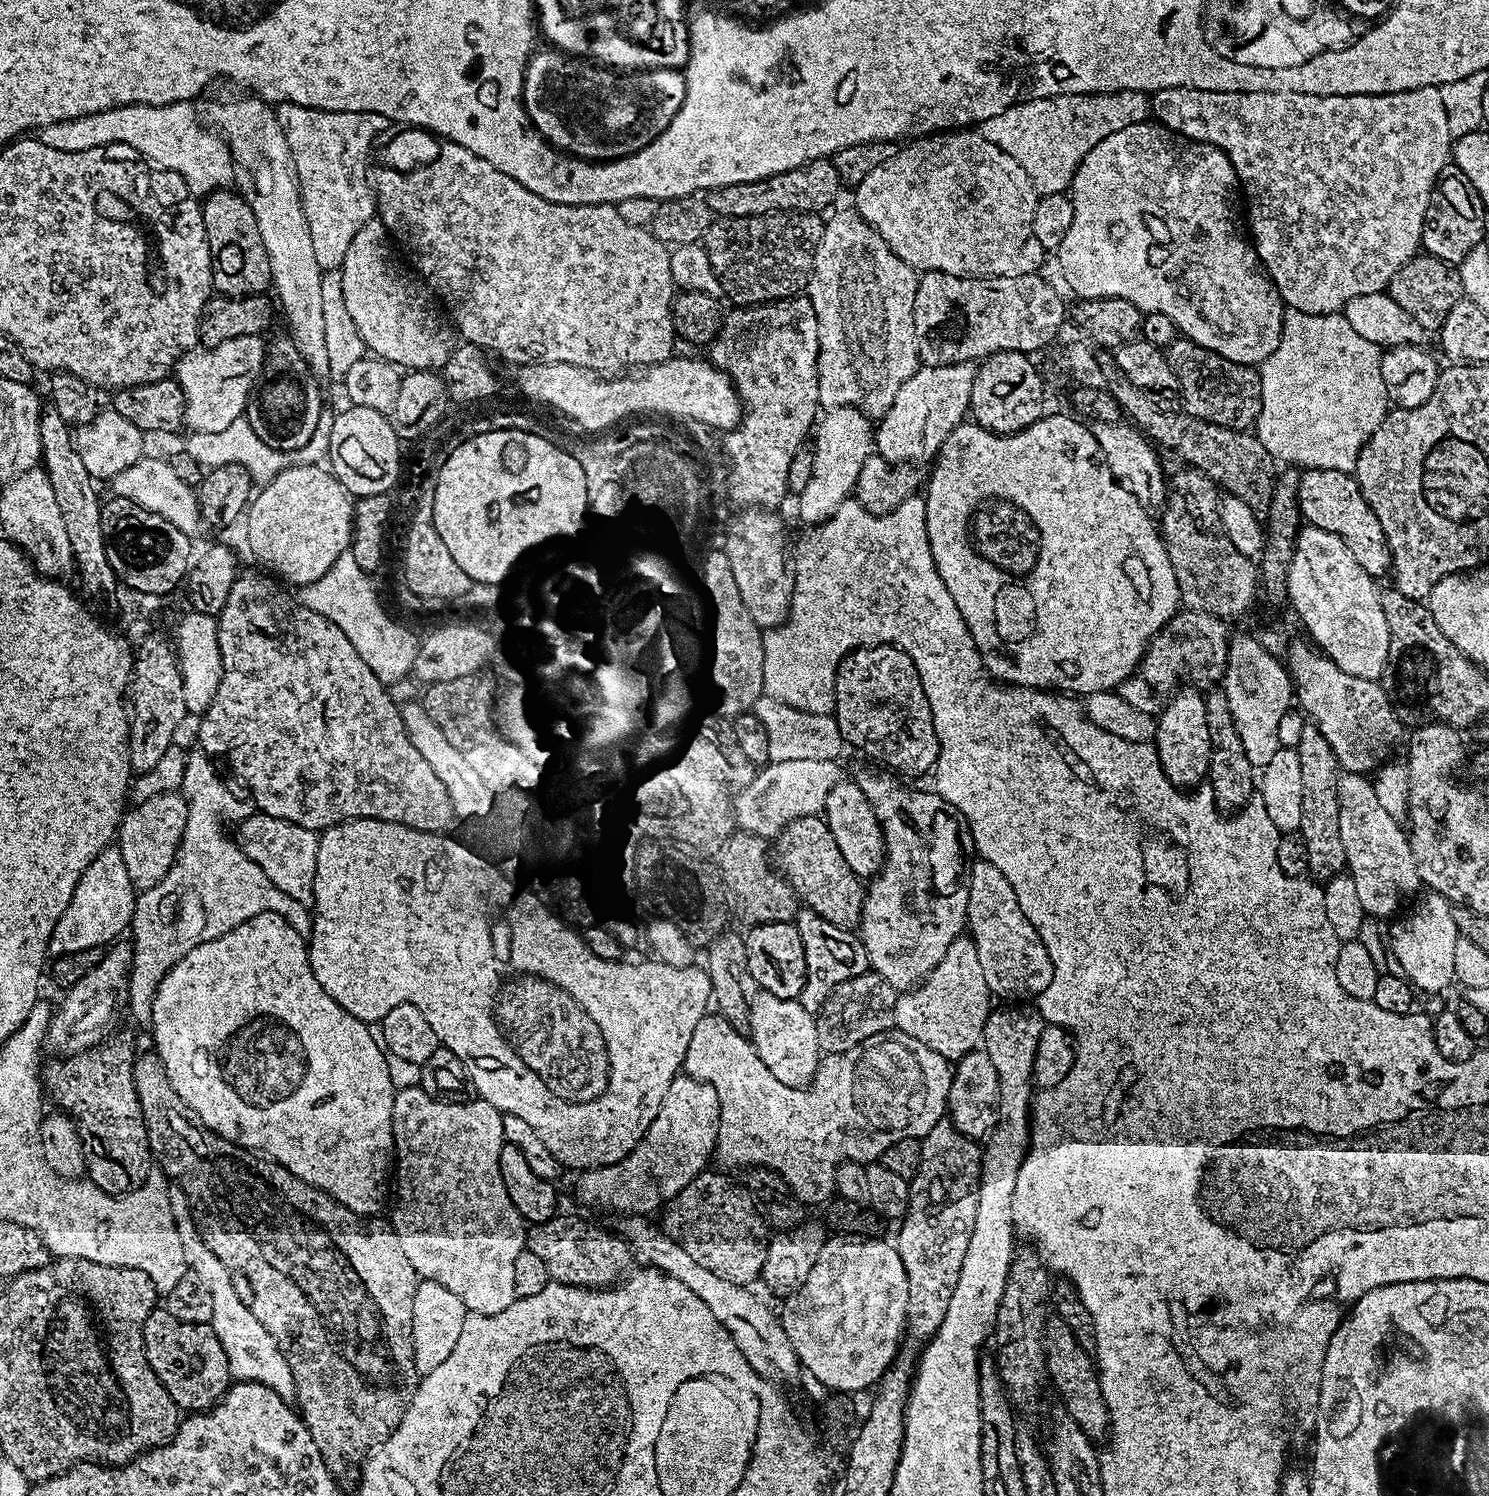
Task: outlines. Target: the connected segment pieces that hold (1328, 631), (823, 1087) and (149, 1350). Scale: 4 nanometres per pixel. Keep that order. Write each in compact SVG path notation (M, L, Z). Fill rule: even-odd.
M1301 527L1288 575L1290 608L1300 615L1301 622L1308 627L1307 635L1315 641L1319 651L1332 659L1343 672L1358 678L1379 681L1383 677L1384 667L1388 661L1390 630L1386 626L1386 614L1382 614L1380 592L1376 584L1374 577L1366 574L1366 570L1362 570L1362 566L1354 562L1350 550L1346 550L1346 546L1338 537L1321 528Z
M706 1014L698 1026L694 1026L682 1068L687 1075L710 1085L718 1094L720 1125L715 1159L720 1159L725 1169L759 1166L776 1172L806 1206L823 1205L833 1199L836 1167L841 1162L854 1160L867 1165L879 1161L894 1142L902 1142L902 1138L920 1140L939 1120L945 1119L954 1071L946 1057L922 1046L918 1038L889 1030L845 1052L827 1053L807 1088L785 1086L766 1070L766 1062L758 1058L751 1039L719 1014Z
M162 1306L153 1308L150 1318L146 1318L144 1356L174 1402L189 1413L211 1409L230 1387L226 1350L222 1350L212 1325L182 1322Z

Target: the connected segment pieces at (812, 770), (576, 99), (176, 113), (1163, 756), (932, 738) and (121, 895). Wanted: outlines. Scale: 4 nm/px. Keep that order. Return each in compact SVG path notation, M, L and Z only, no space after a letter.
M801 758L794 761L767 763L757 771L750 786L739 789L734 796L734 820L743 831L775 838L790 822L807 816L820 816L826 798L834 786L841 783L839 763L836 760Z
M539 52L524 71L524 109L533 128L553 148L573 158L607 162L645 148L663 134L686 98L683 71L675 68L624 71L580 62L577 68L554 73L548 88L552 68L547 54Z
M190 102L162 106L127 104L96 112L93 116L46 126L42 129L42 139L45 144L54 146L54 150L71 152L102 148L106 144L124 144L153 165L158 164L182 176L187 181L187 193L203 198L211 192L231 187L236 180L236 171L227 143L200 124L193 107L195 105Z
M1180 690L1168 701L1156 722L1156 753L1166 778L1178 789L1192 790L1208 780L1210 729L1206 726L1204 696L1196 690Z
M874 644L856 648L845 656L836 671L834 717L845 745L853 744L858 751L877 760L872 761L877 765L905 777L916 776L919 772L931 773L935 769L936 760L940 756L940 743L932 721L930 702L926 698L914 662L901 648L891 644Z
M109 846L102 849L94 858L94 862L90 862L90 866L86 866L86 870L78 878L78 886L74 890L62 918L58 918L56 929L48 943L49 953L56 956L67 956L70 952L81 952L91 948L103 949L117 938L123 937L126 929L131 925L137 895L137 889L133 888L130 882L130 874L126 874L126 862L122 862L119 847Z

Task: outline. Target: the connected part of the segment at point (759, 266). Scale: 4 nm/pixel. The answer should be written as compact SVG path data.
M771 212L765 216L730 218L722 216L713 219L702 241L706 254L710 254L710 266L722 282L722 293L729 296L736 306L770 304L774 300L786 300L801 295L807 289L808 278L818 246L822 242L825 221L815 212Z

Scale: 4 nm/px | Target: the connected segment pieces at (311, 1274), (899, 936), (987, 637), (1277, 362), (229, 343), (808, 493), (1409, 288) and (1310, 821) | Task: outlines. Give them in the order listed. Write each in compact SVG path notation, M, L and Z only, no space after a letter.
M155 1050L141 1051L136 1057L134 1070L134 1086L138 1090L138 1098L142 1106L144 1121L148 1127L148 1141L152 1147L152 1155L155 1163L159 1165L169 1181L180 1185L189 1199L192 1207L193 1218L200 1228L201 1236L210 1250L225 1263L233 1273L242 1273L252 1286L252 1313L266 1326L266 1330L278 1342L282 1354L287 1358L292 1371L292 1377L296 1383L295 1395L300 1396L301 1404L298 1404L302 1413L304 1425L310 1430L310 1438L314 1438L314 1446L322 1454L324 1464L328 1471L337 1478L343 1478L352 1467L363 1465L364 1461L387 1440L392 1437L394 1430L402 1422L406 1410L411 1406L416 1396L416 1390L420 1387L422 1374L417 1370L414 1362L414 1338L412 1327L414 1326L414 1294L418 1277L414 1266L410 1266L410 1258L406 1258L406 1250L402 1250L402 1242L398 1242L398 1234L391 1223L384 1224L380 1218L365 1218L359 1216L354 1210L342 1206L333 1196L323 1192L321 1188L308 1184L302 1178L290 1174L277 1161L259 1153L251 1148L242 1148L239 1144L233 1144L222 1136L199 1123L188 1104L182 1100L172 1088L166 1074L166 1066L162 1066L162 1058Z
M860 768L854 776L854 783L860 787L862 794L866 794L866 798L870 802L870 806L874 810L874 814L880 823L880 829L884 831L884 866L871 877L870 883L866 888L864 898L864 909L860 915L858 925L858 935L863 940L866 950L868 951L868 963L871 971L876 972L886 982L890 982L890 986L897 990L907 990L917 987L927 976L932 973L934 966L938 962L942 962L942 954L946 954L946 950L950 950L950 942L954 942L957 936L965 931L966 921L968 919L968 878L970 871L969 857L964 857L964 844L966 848L966 825L954 806L950 806L950 802L946 802L937 794L935 790L928 792L919 792L916 788L904 788L905 781L899 775L893 774L888 770L877 770L872 768Z
M1045 415L1025 432L1015 432L1009 436L999 436L975 422L959 424L946 438L946 442L942 442L940 451L934 457L932 477L926 480L924 505L928 541L936 569L942 582L946 582L950 598L954 598L954 606L958 606L974 638L988 675L1009 686L1055 690L1060 694L1080 692L1079 695L1085 697L1095 692L1119 689L1121 682L1140 665L1148 643L1176 615L1181 602L1168 551L1164 548L1153 517L1141 506L1138 498L1134 498L1134 494L1116 482L1100 455L1100 447L1091 427L1075 415L1067 415Z
M1288 308L1284 314L1282 338L1278 342L1274 354L1266 357L1264 363L1259 365L1258 368L1260 381L1262 382L1262 410L1258 414L1254 425L1254 435L1261 440L1263 446L1265 446L1273 458L1280 462L1285 460L1283 462L1285 465L1299 466L1304 470L1321 468L1322 470L1340 470L1342 472L1355 473L1358 454L1362 450L1362 446L1371 438L1374 430L1378 430L1378 426L1390 411L1390 401L1386 394L1386 386L1382 382L1381 355L1382 349L1374 342L1366 342L1366 338L1360 337L1354 331L1354 326L1350 326L1350 322L1346 322L1346 318L1342 314L1331 312L1325 316L1319 316L1318 314L1306 314L1302 310Z
M260 336L230 338L222 346L203 350L193 350L180 357L175 369L174 379L180 384L184 395L184 424L192 432L218 434L230 426L230 422L241 419L248 407L248 398L252 395L261 379L260 371L264 368L264 344Z
M829 408L815 425L810 447L814 454L814 474L810 474L806 490L798 493L798 500L801 518L808 526L815 526L829 520L841 502L853 495L858 474L874 452L873 421L858 408Z
M1417 254L1405 262L1394 278L1390 278L1386 291L1410 318L1414 318L1414 322L1418 322L1418 326L1432 334L1439 333L1442 322L1446 322L1446 314L1454 310L1459 300L1465 299L1459 267L1427 254Z
M1314 726L1304 728L1302 739L1295 749L1301 763L1302 787L1302 815L1298 834L1306 842L1309 875L1315 881L1325 882L1347 867L1338 809L1338 786L1342 769L1326 738Z

